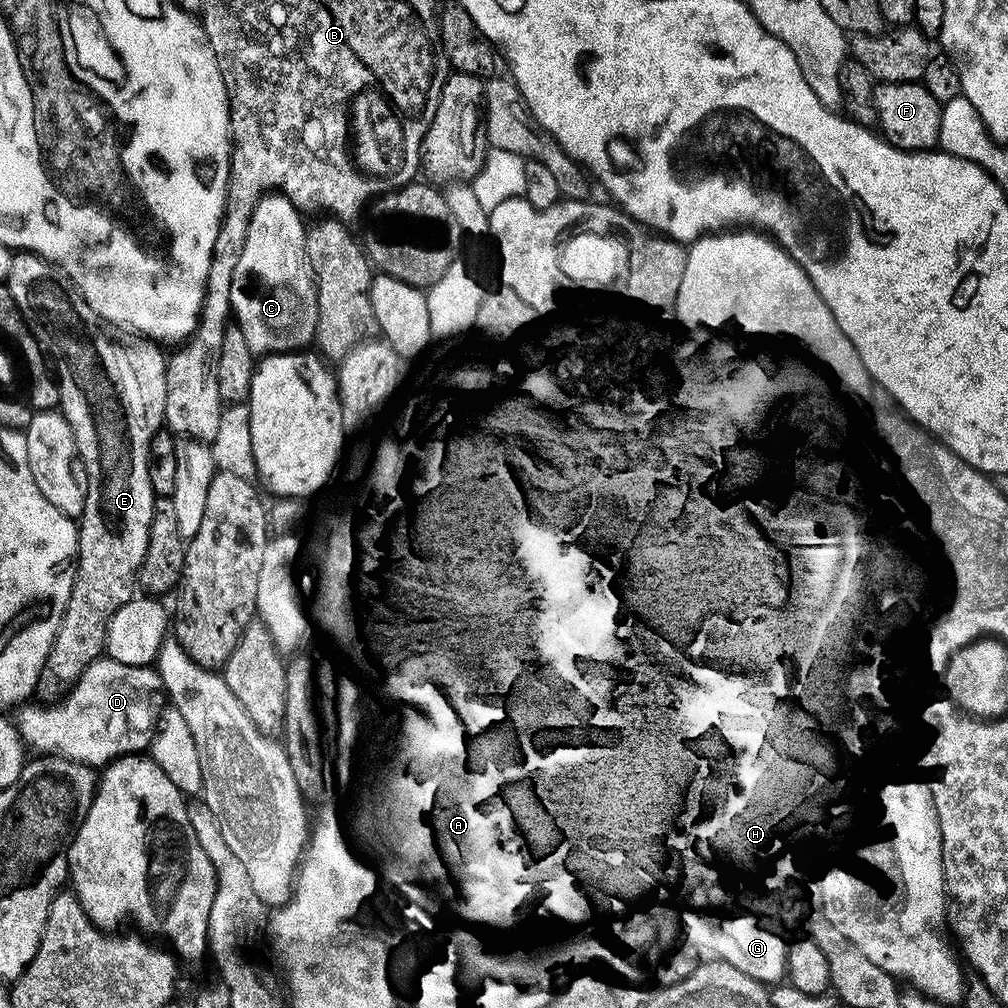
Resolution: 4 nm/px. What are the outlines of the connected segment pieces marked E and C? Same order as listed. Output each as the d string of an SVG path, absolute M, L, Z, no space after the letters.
M17 251L10 262L10 274L7 281L10 294L14 294L14 302L18 306L18 310L22 314L25 324L28 325L28 331L36 337L41 349L49 357L56 359L56 368L54 364L54 376L58 381L60 389L60 404L59 411L64 413L66 422L72 431L72 437L76 443L76 454L78 464L84 467L84 476L82 472L82 484L84 489L84 513L78 517L78 531L80 541L76 547L76 577L72 580L72 589L70 590L70 602L64 611L64 620L59 624L59 630L56 632L55 641L53 642L50 654L47 655L47 660L43 664L43 669L40 671L39 682L36 684L35 695L44 702L50 702L57 699L65 689L66 683L72 682L83 671L89 661L97 658L98 653L102 648L102 641L105 631L108 626L108 619L117 612L122 606L126 606L126 602L134 599L134 592L138 584L140 567L142 566L142 558L146 552L148 545L148 535L150 534L150 526L152 518L158 508L158 500L150 486L150 474L146 470L146 454L150 442L157 435L156 432L162 428L164 424L164 411L166 410L166 352L163 352L161 345L151 338L145 338L139 334L133 334L131 331L117 328L116 325L108 323L93 310L88 303L82 298L82 294L77 290L76 285L60 271L54 264L49 264L41 256L35 256L33 252Z
M264 194L256 201L250 214L244 245L234 266L234 282L230 282L230 312L234 323L246 337L246 346L253 354L271 354L299 349L316 335L318 322L316 282L306 254L306 224L300 221L301 209L286 196Z

